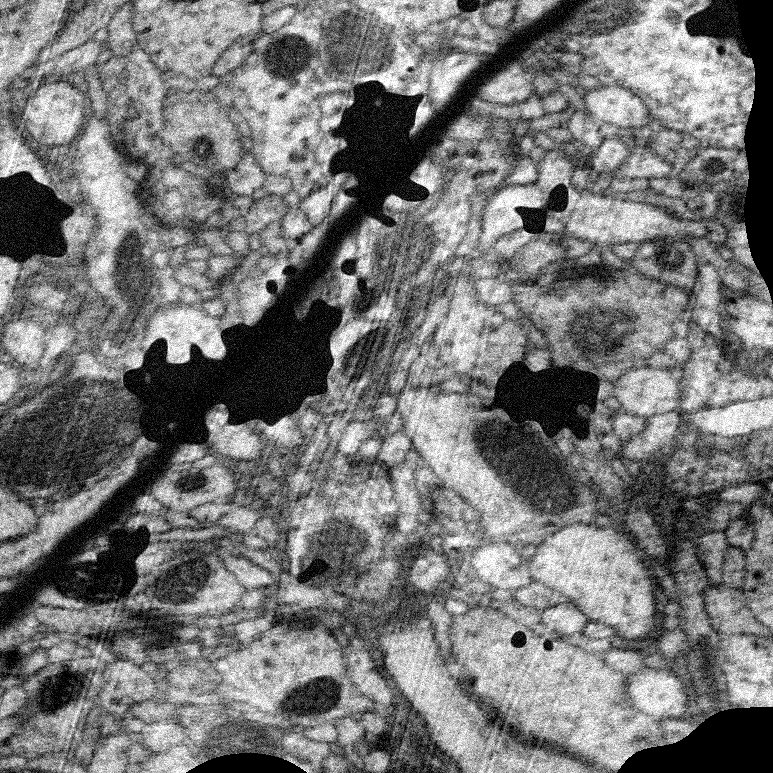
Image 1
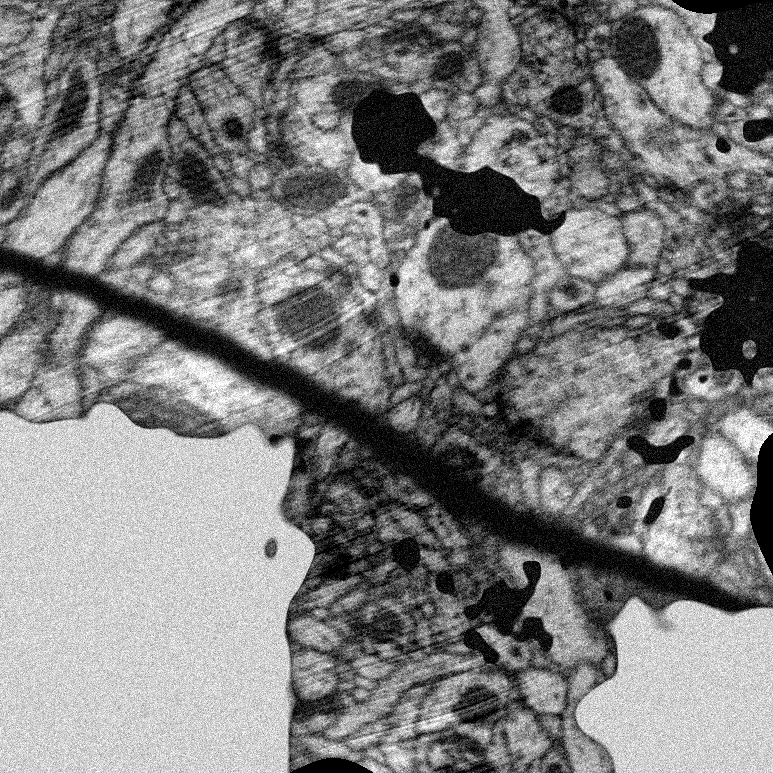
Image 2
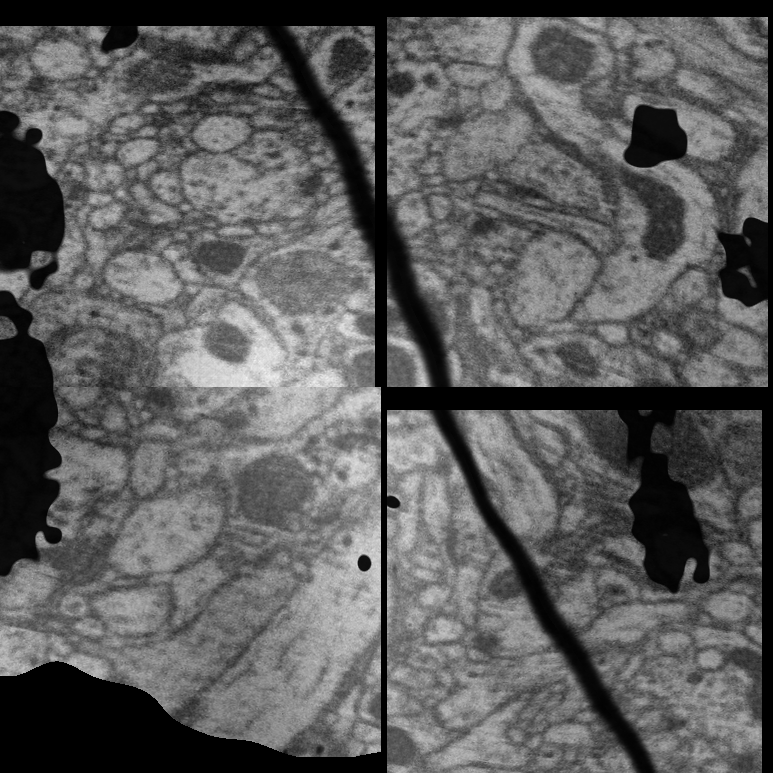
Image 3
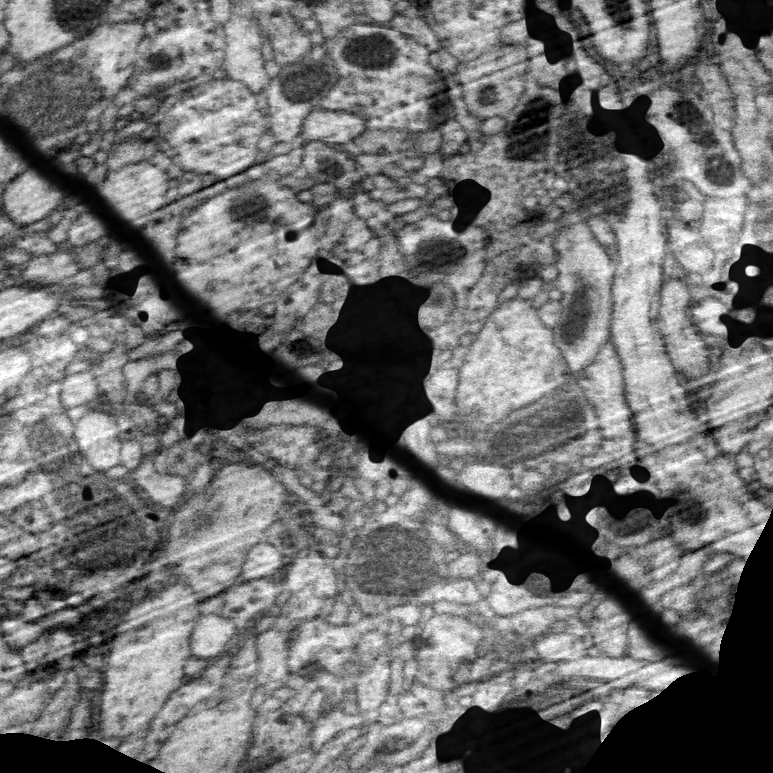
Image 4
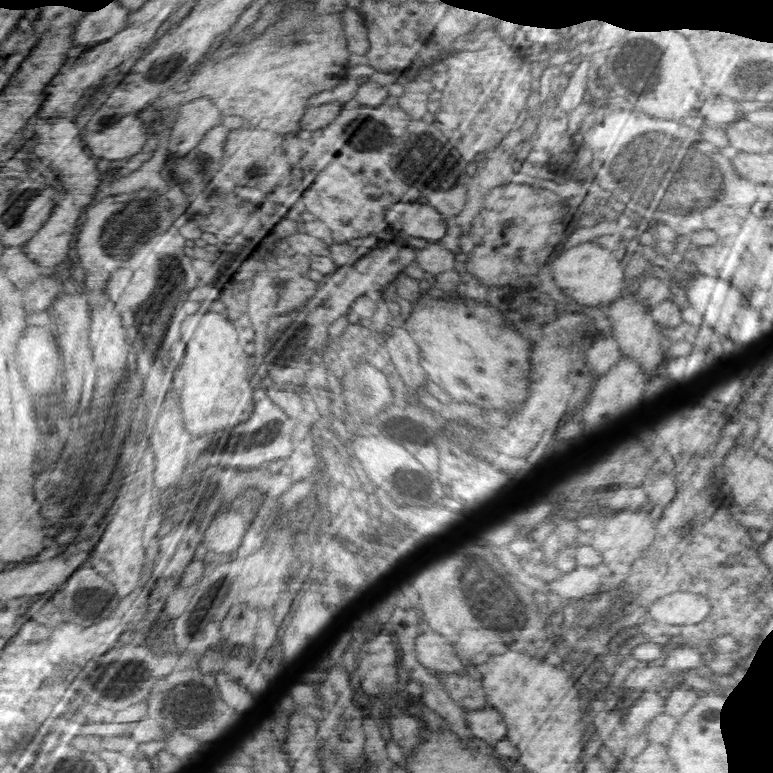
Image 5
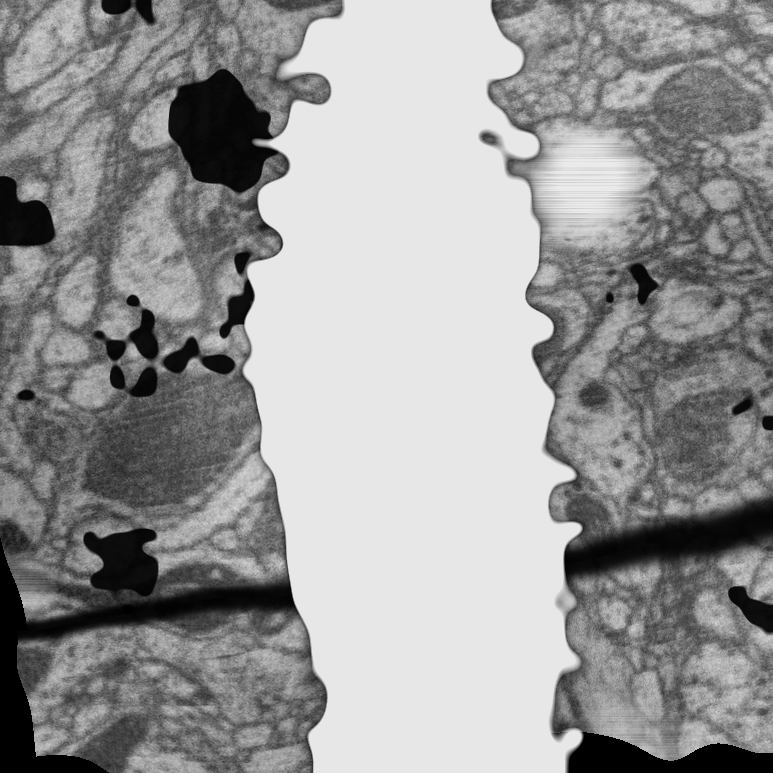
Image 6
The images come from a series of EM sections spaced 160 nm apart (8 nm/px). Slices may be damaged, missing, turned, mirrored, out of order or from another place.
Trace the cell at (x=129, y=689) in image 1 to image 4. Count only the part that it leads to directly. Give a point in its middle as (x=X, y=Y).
(x=610, y=635)

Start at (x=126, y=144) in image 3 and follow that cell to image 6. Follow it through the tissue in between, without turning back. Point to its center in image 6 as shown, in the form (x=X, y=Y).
(x=724, y=194)

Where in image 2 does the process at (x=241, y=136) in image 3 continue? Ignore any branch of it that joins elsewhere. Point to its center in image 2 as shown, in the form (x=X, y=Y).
(x=591, y=242)

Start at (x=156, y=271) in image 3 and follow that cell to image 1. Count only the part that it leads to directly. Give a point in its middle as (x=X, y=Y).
(x=584, y=216)

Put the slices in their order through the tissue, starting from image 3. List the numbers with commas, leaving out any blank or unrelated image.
3, 6, 1, 5, 4, 2

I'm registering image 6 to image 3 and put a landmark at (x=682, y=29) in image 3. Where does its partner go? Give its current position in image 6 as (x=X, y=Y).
(x=165, y=31)

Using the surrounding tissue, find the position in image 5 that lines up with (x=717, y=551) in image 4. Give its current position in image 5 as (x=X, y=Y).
(x=1, y=629)

